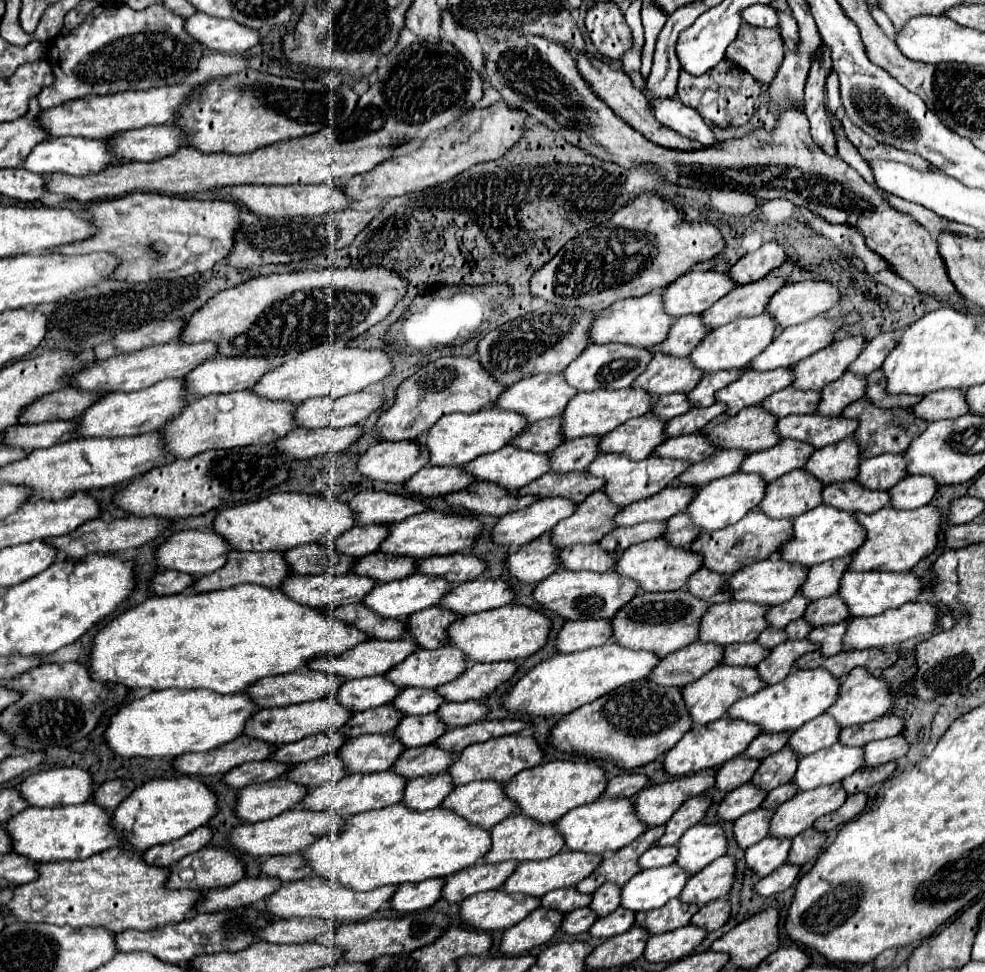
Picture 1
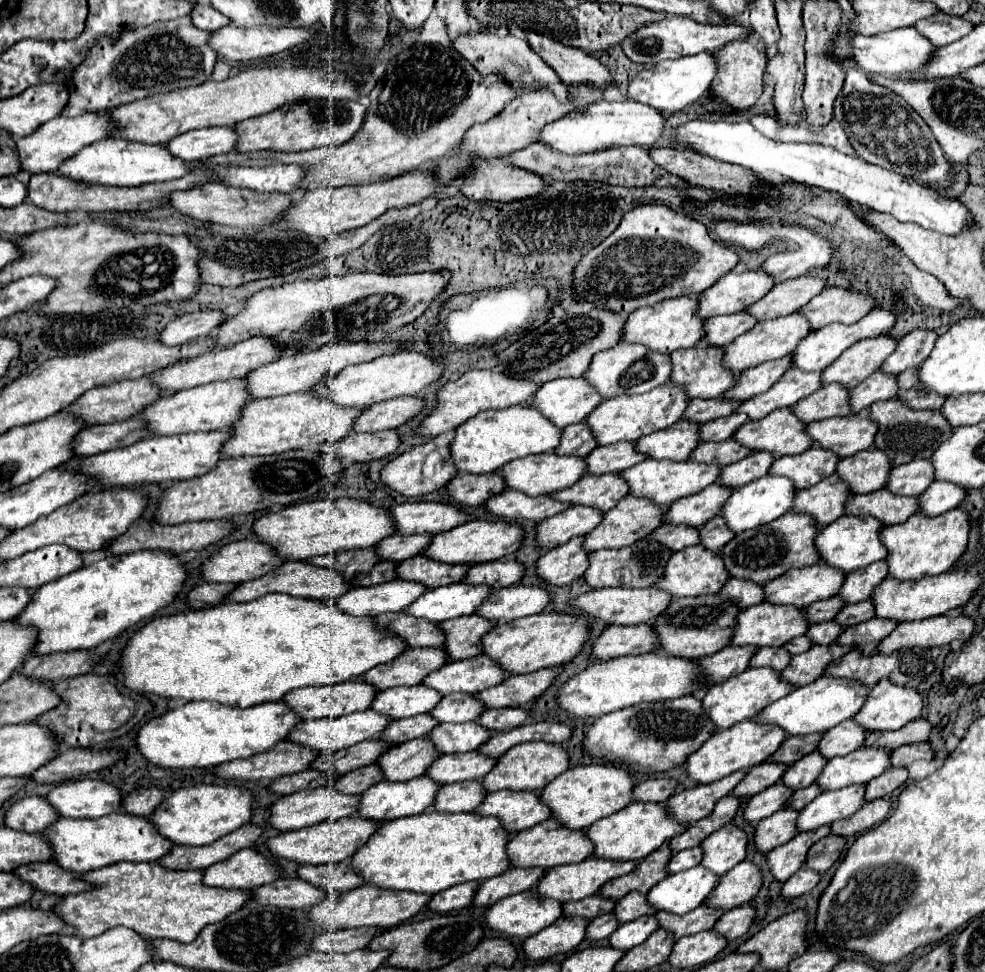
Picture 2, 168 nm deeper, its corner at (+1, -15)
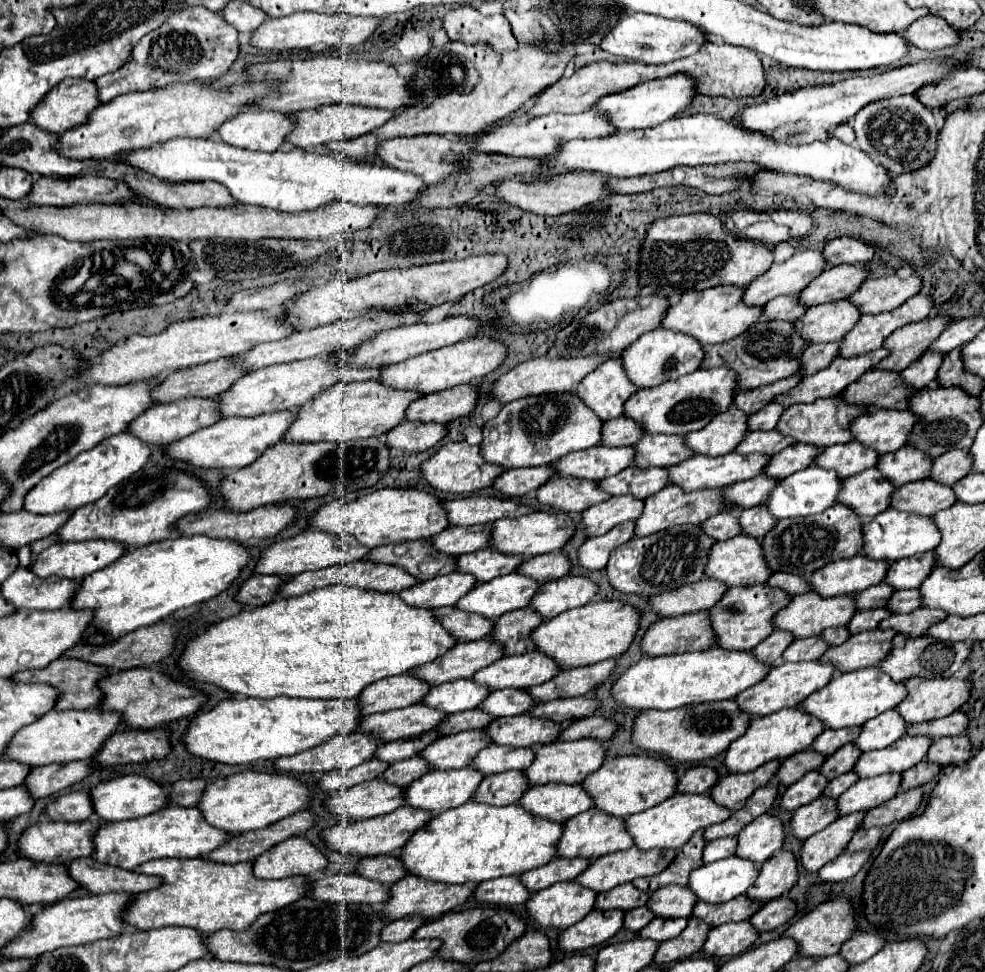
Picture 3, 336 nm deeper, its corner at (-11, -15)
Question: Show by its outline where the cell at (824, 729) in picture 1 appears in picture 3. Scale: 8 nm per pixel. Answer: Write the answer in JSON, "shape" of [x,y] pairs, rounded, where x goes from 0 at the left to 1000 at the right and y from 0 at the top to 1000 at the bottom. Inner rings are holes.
{"shape":[[[902,730],[902,733],[895,733],[893,737],[881,741],[875,747],[871,759],[867,761],[867,767],[873,770],[873,774],[899,770],[908,761],[916,759],[918,751],[920,751],[918,741],[908,730]]]}

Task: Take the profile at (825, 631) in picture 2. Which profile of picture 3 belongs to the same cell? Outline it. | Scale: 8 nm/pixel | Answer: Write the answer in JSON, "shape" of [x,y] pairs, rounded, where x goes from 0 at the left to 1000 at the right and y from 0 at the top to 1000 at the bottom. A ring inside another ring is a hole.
{"shape":[[[891,626],[891,628],[881,628],[881,630],[871,630],[865,634],[865,638],[859,642],[859,648],[863,652],[871,652],[871,650],[877,650],[877,648],[887,648],[891,644],[893,638],[902,636],[904,630],[897,628],[897,626]]]}

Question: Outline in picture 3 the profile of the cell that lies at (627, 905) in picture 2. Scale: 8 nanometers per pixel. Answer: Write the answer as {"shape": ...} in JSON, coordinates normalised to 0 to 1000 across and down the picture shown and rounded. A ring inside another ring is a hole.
{"shape":[[[674,912],[660,920],[656,934],[668,944],[698,944],[703,930],[707,930],[707,924],[696,912]]]}

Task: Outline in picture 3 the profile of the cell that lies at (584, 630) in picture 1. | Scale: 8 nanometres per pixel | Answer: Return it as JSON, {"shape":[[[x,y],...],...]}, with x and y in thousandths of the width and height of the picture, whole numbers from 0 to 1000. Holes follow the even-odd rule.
{"shape":[[[713,630],[694,632],[686,636],[672,636],[658,644],[650,669],[656,675],[692,673],[705,669],[717,669],[723,665],[723,650],[719,650],[719,638]]]}

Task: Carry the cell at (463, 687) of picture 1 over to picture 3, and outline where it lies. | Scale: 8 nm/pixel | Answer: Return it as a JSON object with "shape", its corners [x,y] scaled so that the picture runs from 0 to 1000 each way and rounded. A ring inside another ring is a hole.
{"shape":[[[611,679],[605,683],[597,683],[597,685],[577,687],[573,691],[566,691],[560,700],[552,704],[534,708],[534,712],[544,722],[593,716],[601,708],[605,708],[609,702],[613,702],[617,693],[621,691],[621,687],[623,687],[623,679]]]}

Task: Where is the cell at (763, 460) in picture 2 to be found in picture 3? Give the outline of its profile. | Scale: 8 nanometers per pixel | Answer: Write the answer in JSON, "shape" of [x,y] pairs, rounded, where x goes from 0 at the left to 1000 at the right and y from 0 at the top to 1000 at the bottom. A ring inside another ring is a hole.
{"shape":[[[806,457],[796,461],[794,465],[786,467],[784,473],[778,477],[776,488],[788,494],[794,494],[796,490],[802,490],[810,484],[816,484],[824,477],[824,469],[828,469],[828,461],[820,461],[818,457]]]}

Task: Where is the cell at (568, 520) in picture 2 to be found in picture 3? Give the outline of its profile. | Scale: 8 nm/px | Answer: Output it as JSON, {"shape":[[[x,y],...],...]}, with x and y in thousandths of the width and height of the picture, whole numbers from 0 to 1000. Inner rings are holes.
{"shape":[[[621,510],[611,519],[595,523],[591,527],[591,539],[597,553],[609,551],[638,535],[646,535],[646,531],[652,527],[652,519],[654,516],[646,514],[644,510]]]}

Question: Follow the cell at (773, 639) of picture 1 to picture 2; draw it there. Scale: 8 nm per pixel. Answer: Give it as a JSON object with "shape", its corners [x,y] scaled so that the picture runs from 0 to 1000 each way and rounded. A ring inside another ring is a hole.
{"shape":[[[812,654],[812,656],[808,656],[808,658],[802,658],[796,667],[798,667],[802,673],[814,673],[814,671],[818,671],[824,663],[826,663],[826,660],[824,660],[820,654]]]}

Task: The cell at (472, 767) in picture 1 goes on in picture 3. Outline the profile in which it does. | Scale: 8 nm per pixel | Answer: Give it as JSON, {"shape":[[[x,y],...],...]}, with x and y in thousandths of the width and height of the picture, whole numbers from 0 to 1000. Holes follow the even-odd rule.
{"shape":[[[583,761],[583,763],[560,763],[552,765],[544,778],[538,790],[532,792],[532,798],[540,809],[544,807],[556,807],[556,805],[569,805],[569,807],[589,807],[593,798],[601,796],[611,788],[613,782],[613,770],[609,763],[603,761]]]}

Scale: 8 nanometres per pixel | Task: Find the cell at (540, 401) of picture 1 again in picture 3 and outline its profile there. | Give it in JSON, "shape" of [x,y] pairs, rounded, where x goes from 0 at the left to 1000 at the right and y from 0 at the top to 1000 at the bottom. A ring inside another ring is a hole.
{"shape":[[[615,370],[581,401],[609,432],[631,428],[631,418],[642,403],[646,403],[646,397],[638,391],[629,370]]]}

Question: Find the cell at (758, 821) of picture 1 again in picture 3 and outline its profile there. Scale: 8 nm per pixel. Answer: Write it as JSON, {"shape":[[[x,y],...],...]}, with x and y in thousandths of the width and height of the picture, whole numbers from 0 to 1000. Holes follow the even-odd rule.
{"shape":[[[830,821],[818,829],[812,829],[804,844],[802,844],[802,854],[808,862],[818,864],[824,858],[837,854],[841,848],[845,848],[851,842],[849,835],[849,823],[841,821]]]}

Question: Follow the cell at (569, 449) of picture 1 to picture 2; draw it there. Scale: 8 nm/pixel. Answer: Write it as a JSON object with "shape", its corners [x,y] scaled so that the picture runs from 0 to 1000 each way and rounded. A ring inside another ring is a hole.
{"shape":[[[629,455],[619,459],[607,459],[595,469],[597,488],[615,488],[615,486],[634,486],[642,477],[652,475],[656,469],[646,465],[644,455]]]}

